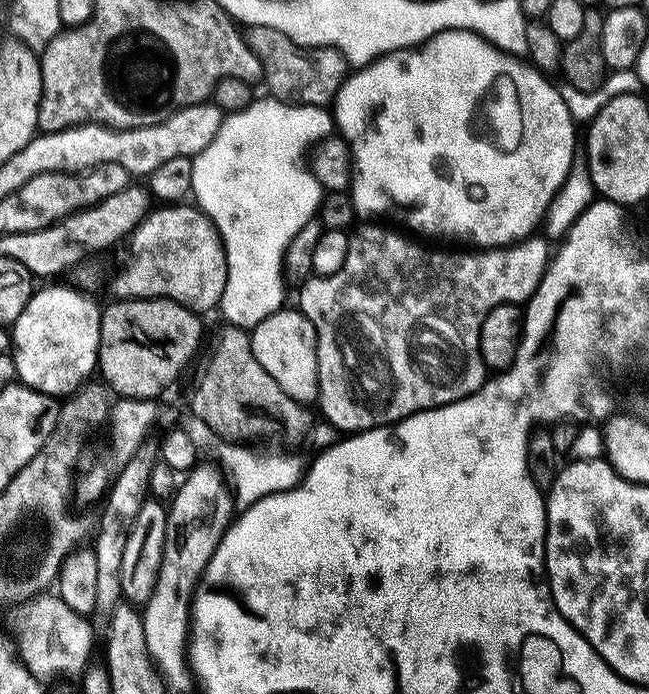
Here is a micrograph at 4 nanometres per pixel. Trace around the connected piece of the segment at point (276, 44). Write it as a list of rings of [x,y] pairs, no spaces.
[[[257,24],[247,29],[246,39],[264,67],[263,83],[268,83],[272,91],[269,93],[277,100],[289,104],[312,104],[315,108],[331,105],[336,99],[337,90],[350,75],[350,65],[344,53],[334,48],[313,48],[309,51],[307,47],[296,44],[286,34],[282,34],[282,30]]]

